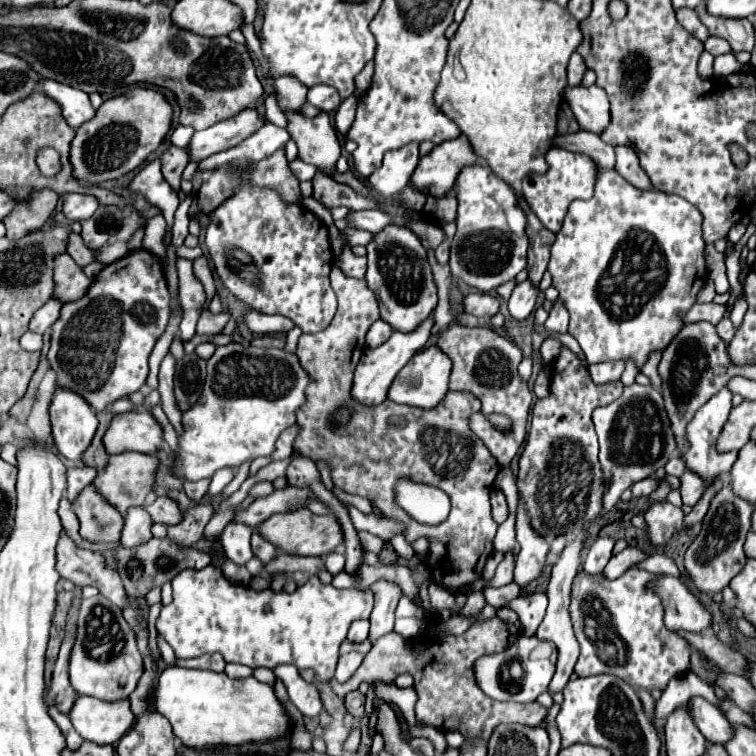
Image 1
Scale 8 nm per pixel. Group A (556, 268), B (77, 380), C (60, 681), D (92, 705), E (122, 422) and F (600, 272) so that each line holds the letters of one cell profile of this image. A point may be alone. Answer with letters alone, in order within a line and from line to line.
A F
B
C
D
E

